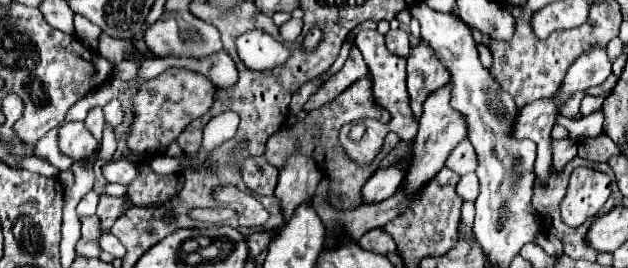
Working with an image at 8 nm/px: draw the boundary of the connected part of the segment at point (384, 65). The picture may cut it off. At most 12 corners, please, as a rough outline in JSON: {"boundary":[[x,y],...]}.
{"boundary":[[360,30],[356,48],[372,76],[372,96],[390,112],[390,130],[412,140],[406,60],[384,36]]}

